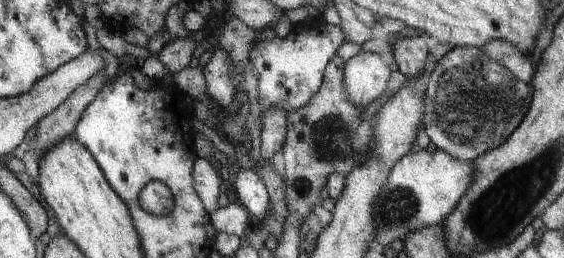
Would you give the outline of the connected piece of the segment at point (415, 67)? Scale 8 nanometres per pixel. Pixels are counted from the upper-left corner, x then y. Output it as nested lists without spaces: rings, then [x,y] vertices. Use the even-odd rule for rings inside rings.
[[[400,38],[396,39],[393,46],[393,54],[399,66],[399,70],[407,77],[419,75],[427,65],[428,48],[424,44],[424,38]]]

